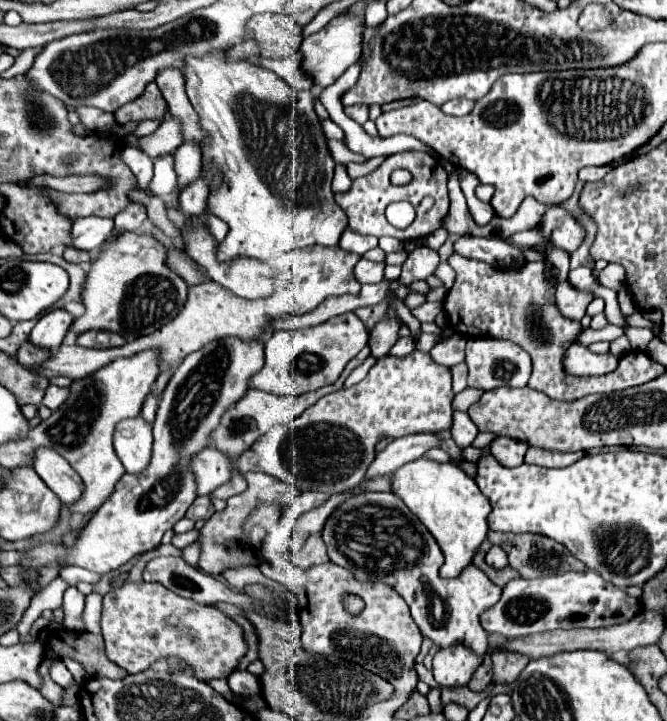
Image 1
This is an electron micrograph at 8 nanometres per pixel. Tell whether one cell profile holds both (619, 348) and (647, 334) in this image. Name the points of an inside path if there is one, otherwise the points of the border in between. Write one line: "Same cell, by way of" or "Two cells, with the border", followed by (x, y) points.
Two cells, with the border (625, 334), (627, 334), (627, 337), (629, 338), (632, 351)

